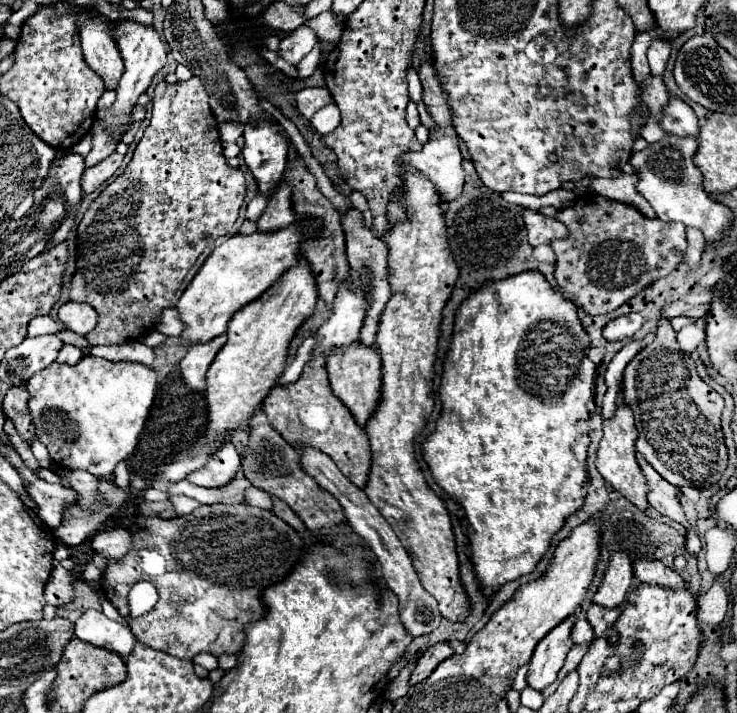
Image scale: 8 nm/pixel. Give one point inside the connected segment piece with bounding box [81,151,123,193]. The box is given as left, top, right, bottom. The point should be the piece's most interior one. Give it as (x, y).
(95, 177)

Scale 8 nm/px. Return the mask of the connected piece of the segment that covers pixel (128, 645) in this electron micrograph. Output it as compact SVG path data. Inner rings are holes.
M95 609L85 611L77 619L75 637L89 645L109 649L109 651L117 653L119 657L123 657L123 661L127 661L127 657L135 645L135 635L131 633L131 629L127 625L111 621L109 617L105 617L103 613L99 613Z

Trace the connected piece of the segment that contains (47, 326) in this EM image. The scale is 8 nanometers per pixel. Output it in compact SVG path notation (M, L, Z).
M41 315L41 317L35 317L31 323L29 323L29 335L45 335L45 333L57 333L61 331L63 327L57 325L57 321L49 315Z

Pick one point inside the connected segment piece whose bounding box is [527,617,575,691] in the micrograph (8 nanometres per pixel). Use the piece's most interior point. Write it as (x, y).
(548, 658)

